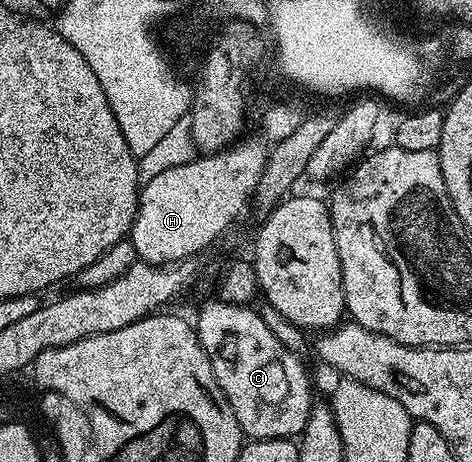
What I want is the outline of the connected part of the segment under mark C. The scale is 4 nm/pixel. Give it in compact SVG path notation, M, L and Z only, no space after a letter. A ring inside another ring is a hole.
M213 300L194 318L194 329L212 360L214 376L249 439L292 440L303 435L308 419L314 414L308 370L300 363L303 362L301 355L287 350L282 340L266 328L259 309Z

